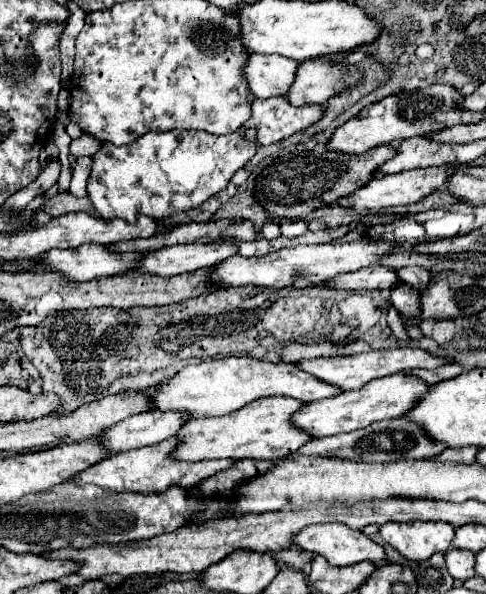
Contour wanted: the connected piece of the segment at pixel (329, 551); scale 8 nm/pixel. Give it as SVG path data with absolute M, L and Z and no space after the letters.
M345 523L307 525L307 527L303 527L303 531L299 531L293 537L293 545L301 547L303 551L311 551L315 555L323 555L331 565L337 565L337 567L345 567L345 565L359 563L359 561L379 563L379 561L385 559L385 549L381 545L373 543L367 535L363 535L361 531L355 531L355 529L347 527Z

